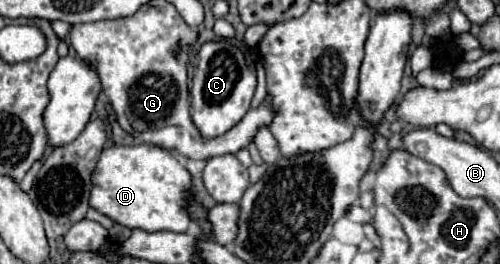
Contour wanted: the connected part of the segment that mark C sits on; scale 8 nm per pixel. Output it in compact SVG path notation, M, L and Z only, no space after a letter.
M229 40L205 42L197 52L197 68L191 88L193 124L203 138L217 138L231 130L251 108L251 100L257 88L257 74L249 68L245 54Z

